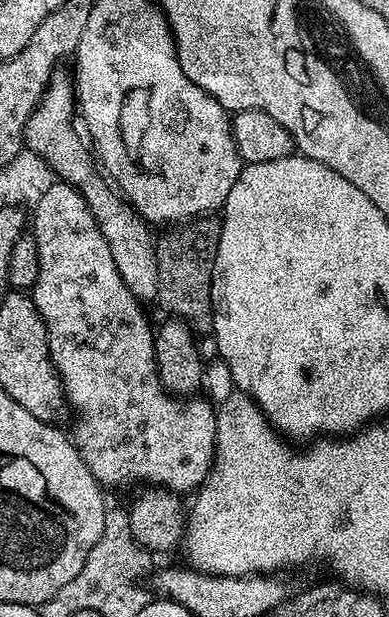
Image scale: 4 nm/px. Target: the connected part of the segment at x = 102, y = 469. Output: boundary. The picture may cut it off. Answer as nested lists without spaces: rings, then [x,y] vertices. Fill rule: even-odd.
[[[61,180],[54,181],[48,192],[44,193],[44,196],[41,196],[38,202],[33,203],[32,235],[36,242],[36,248],[39,249],[39,276],[33,284],[32,297],[50,337],[50,359],[54,361],[54,367],[62,381],[63,395],[72,414],[74,410],[72,441],[77,446],[84,464],[88,464],[92,476],[103,488],[134,485],[134,487],[137,487],[139,485],[137,482],[143,478],[146,481],[143,483],[147,487],[172,490],[179,496],[185,495],[185,490],[197,491],[198,487],[210,475],[210,465],[214,462],[214,445],[216,444],[215,407],[209,406],[202,399],[202,396],[190,396],[185,400],[179,400],[175,395],[163,390],[162,381],[158,379],[158,365],[154,359],[155,327],[153,325],[150,327],[150,322],[146,319],[145,312],[142,311],[143,303],[134,298],[132,292],[128,292],[124,280],[120,280],[120,272],[116,272],[116,264],[108,252],[108,244],[102,239],[100,228],[80,191]]]

